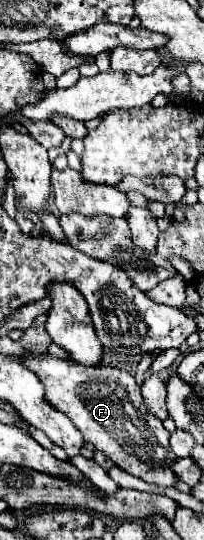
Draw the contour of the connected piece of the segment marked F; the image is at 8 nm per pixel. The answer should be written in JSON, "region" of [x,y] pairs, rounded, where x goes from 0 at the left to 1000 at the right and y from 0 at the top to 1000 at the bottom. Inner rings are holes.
{"region":[[[240,656],[191,663],[113,659],[113,670],[132,670],[132,681],[152,681],[221,711],[230,744],[328,767],[466,833],[525,841],[593,870],[711,889],[721,896],[819,904],[877,893],[848,874],[868,848],[828,830],[828,800],[799,781],[721,759],[691,722],[632,689],[534,678],[436,681]]]}

